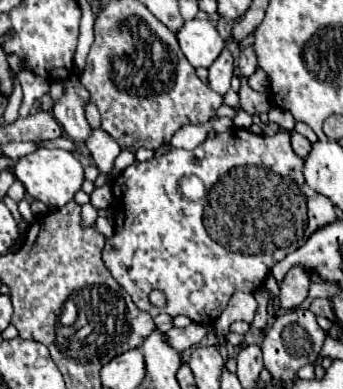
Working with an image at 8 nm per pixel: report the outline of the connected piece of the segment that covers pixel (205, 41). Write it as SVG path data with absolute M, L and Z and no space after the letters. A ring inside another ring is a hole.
M191 19L187 21L179 35L181 51L193 67L209 67L225 47L223 37L211 25L209 19Z

